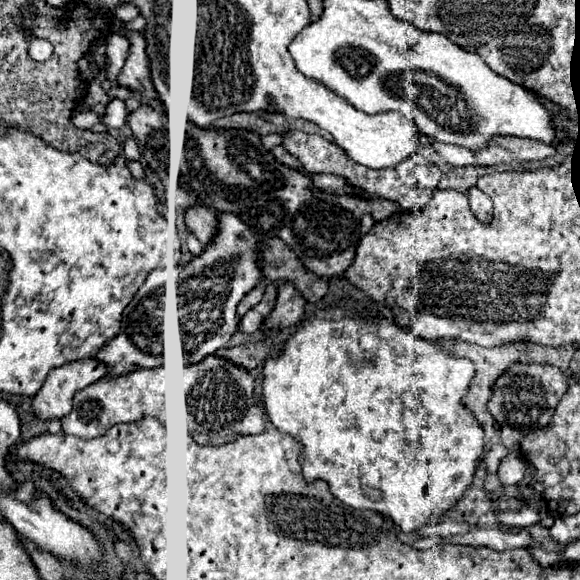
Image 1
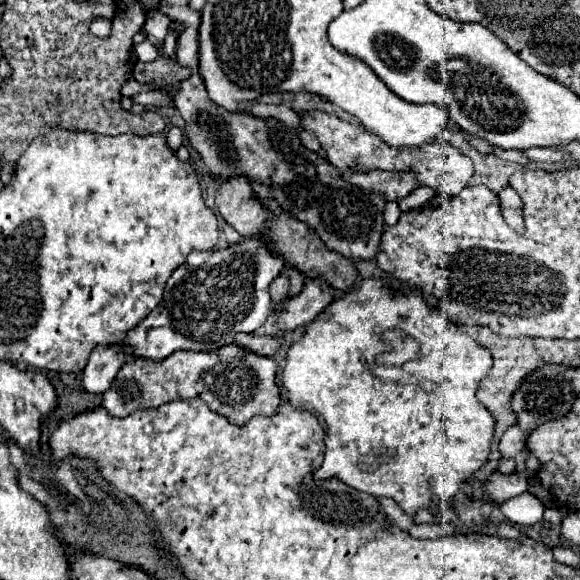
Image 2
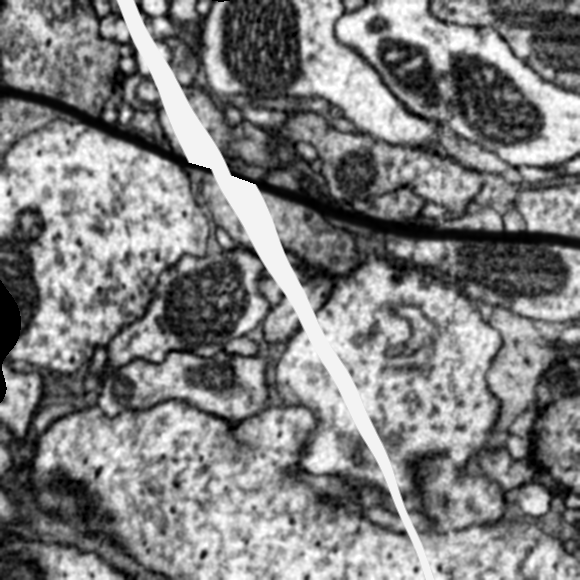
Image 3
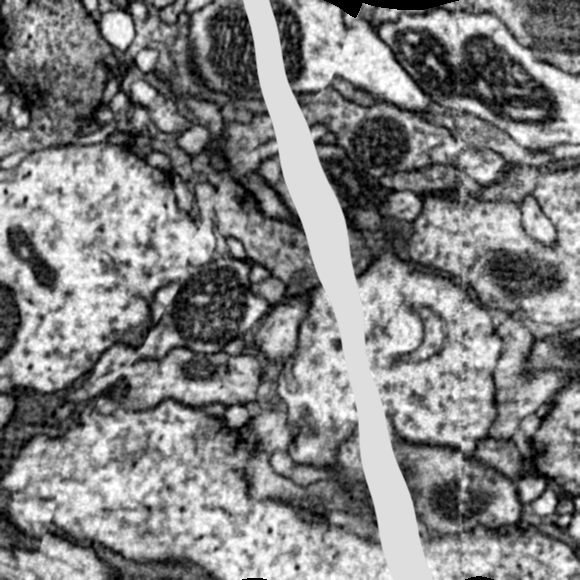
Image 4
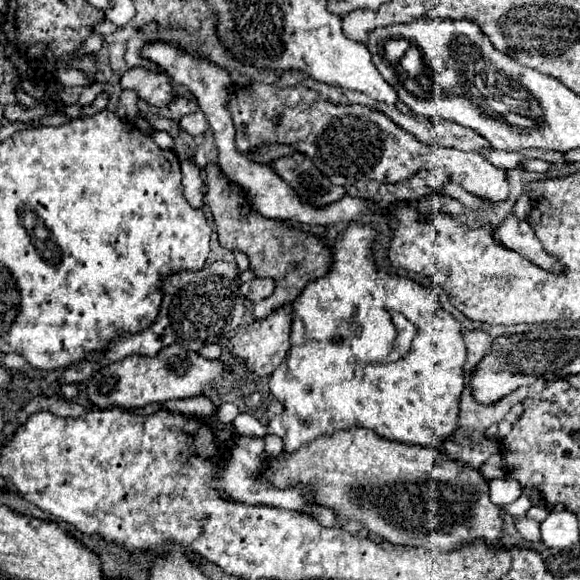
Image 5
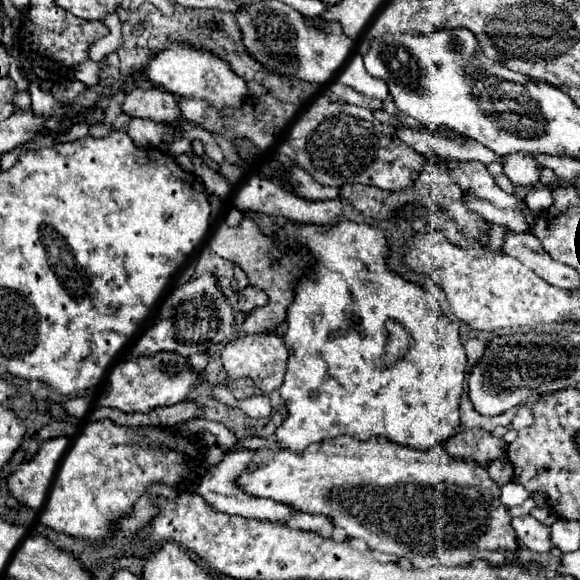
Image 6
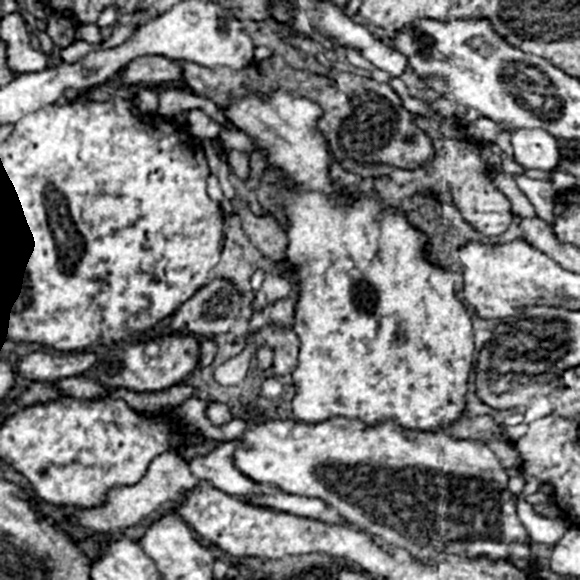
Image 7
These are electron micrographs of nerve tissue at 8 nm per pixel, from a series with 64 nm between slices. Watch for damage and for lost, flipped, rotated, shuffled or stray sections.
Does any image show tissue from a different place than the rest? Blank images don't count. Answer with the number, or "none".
none

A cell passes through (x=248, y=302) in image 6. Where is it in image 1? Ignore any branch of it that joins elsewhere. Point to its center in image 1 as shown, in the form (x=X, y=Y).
(x=249, y=302)

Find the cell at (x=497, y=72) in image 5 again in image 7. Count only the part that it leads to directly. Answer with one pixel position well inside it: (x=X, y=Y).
(x=518, y=91)

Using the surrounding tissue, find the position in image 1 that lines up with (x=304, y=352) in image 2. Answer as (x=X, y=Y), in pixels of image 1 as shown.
(x=275, y=368)

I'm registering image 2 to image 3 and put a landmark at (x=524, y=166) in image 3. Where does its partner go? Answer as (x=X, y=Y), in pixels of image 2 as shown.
(x=522, y=155)

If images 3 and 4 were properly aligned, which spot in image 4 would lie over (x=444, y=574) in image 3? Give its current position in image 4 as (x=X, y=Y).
(x=458, y=570)

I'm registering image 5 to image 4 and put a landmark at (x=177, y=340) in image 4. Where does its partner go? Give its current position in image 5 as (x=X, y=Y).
(x=167, y=336)

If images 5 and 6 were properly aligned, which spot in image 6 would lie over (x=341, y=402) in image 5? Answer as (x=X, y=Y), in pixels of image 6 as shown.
(x=346, y=410)

